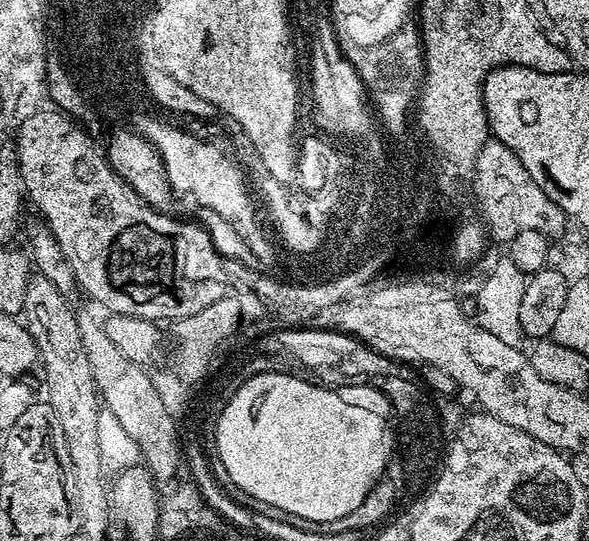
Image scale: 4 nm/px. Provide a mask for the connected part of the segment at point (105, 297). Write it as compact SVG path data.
M60 110L54 115L47 113L47 115L42 116L29 115L22 117L21 123L17 128L19 169L21 170L23 190L26 199L29 201L30 207L32 204L33 207L39 208L40 214L43 215L43 218L41 218L42 223L52 232L53 238L56 239L58 246L61 248L61 254L64 255L64 258L69 262L69 266L72 267L76 285L78 285L80 289L84 288L84 290L100 304L98 307L106 310L108 313L139 316L141 319L154 322L162 322L161 320L178 322L183 320L186 316L192 316L201 310L205 310L209 306L213 306L213 302L224 299L224 297L228 295L228 265L213 246L209 234L203 229L203 225L198 222L192 222L190 219L188 219L189 221L174 220L174 215L159 212L155 208L150 208L146 202L111 169L111 164L107 161L104 149L100 147L100 145L98 148L86 135L90 136L74 119L68 116L66 112Z

